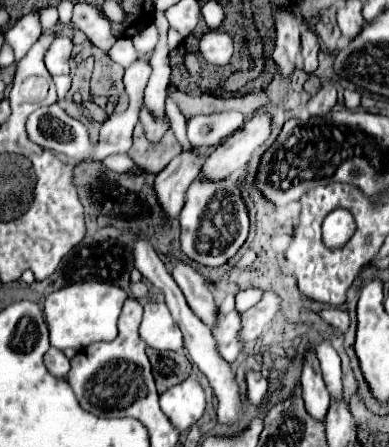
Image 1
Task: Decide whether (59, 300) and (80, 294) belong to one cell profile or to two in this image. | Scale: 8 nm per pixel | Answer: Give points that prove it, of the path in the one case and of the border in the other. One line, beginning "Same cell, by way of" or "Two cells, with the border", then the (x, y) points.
Same cell, by way of (70, 304)

